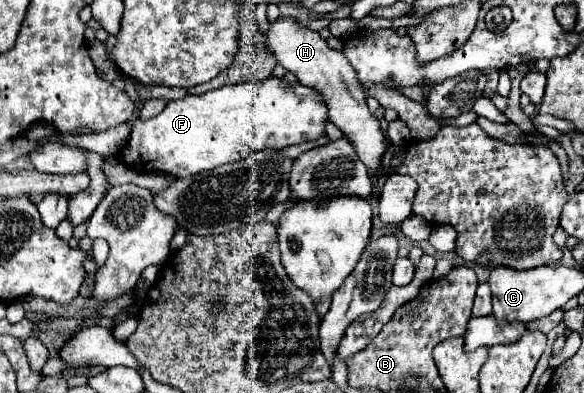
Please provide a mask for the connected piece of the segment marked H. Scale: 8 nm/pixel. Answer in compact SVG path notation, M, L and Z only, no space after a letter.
M279 18L275 22L269 22L269 32L265 36L267 46L277 56L277 62L283 64L289 72L293 72L303 86L317 88L317 92L323 96L329 120L345 134L345 138L353 144L357 150L359 160L367 166L369 176L377 176L383 168L383 154L389 148L389 142L381 130L379 120L373 112L367 108L367 94L363 86L357 82L355 70L351 68L349 60L343 56L343 52L337 52L327 46L327 42L319 36L319 32L313 32L309 28L303 28L293 18Z

